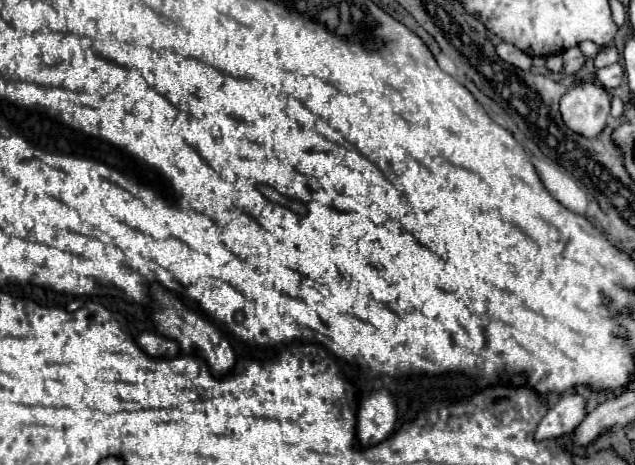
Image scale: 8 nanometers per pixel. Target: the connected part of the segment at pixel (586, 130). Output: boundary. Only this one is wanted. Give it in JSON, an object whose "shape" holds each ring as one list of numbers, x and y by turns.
{"shape":[[579,83,561,97,565,125,583,137,597,137,609,117,611,95,599,83]]}

